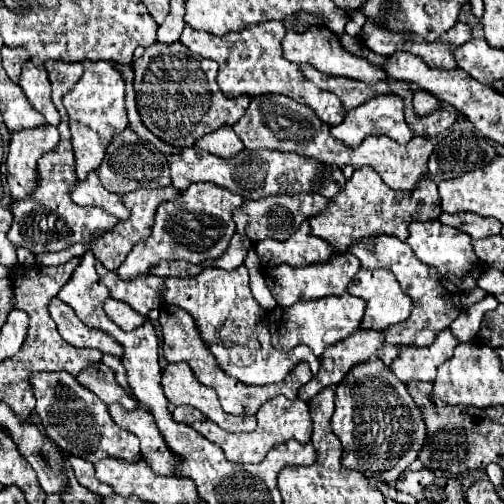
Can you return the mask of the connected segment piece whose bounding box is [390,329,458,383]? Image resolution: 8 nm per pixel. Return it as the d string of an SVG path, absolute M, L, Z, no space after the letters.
M444 329L438 333L434 345L426 349L400 349L400 357L392 363L392 371L400 381L418 379L418 381L434 381L438 365L442 361L450 359L450 353L458 345L456 337L450 333L450 329Z

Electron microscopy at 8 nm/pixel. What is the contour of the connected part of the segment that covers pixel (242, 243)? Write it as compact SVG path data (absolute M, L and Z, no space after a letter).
M236 233L236 235L232 237L226 253L224 253L222 257L214 259L212 265L222 267L222 269L226 269L226 271L232 271L232 269L236 269L238 265L242 265L242 261L244 261L244 257L246 257L246 253L248 253L250 247L252 247L252 241L250 241L248 237L242 237L240 233Z

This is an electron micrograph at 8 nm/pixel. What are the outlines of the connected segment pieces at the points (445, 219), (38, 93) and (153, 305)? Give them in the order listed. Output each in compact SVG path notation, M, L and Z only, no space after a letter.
M442 213L440 221L444 225L464 231L472 239L486 239L486 237L498 235L502 229L500 221L494 221L492 217L478 217L476 213L454 213L454 215Z
M26 61L22 65L18 85L22 87L24 95L32 103L32 107L44 115L46 123L56 127L60 123L60 115L54 109L54 103L50 101L50 81L46 77L46 71L42 67L34 65L32 61Z
M96 261L96 271L108 287L110 297L130 303L130 307L140 315L146 317L148 311L162 307L162 301L158 301L158 285L162 285L162 277L140 275L132 281L124 281L118 277L116 271L108 271L106 267L102 267L100 261Z

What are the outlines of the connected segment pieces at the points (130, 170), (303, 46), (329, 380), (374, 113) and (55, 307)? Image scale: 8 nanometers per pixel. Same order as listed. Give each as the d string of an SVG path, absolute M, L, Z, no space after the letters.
M130 127L120 131L118 135L112 137L110 145L106 147L106 155L96 169L100 183L110 191L110 193L130 193L134 189L160 189L170 185L170 175L166 169L166 155L162 155L158 149L148 149L146 145L140 143L140 137L132 133Z
M294 17L284 19L284 25L288 29L284 41L282 41L282 49L284 49L284 57L290 63L302 65L308 63L314 69L318 69L324 75L330 77L350 77L356 81L366 81L368 85L376 85L378 81L388 81L388 73L382 67L370 65L368 61L362 61L360 57L350 57L350 53L346 53L342 49L342 45L338 45L338 35L332 33L330 29L308 29L306 33L290 33L290 21L294 21Z
M362 329L352 333L338 345L326 347L326 353L322 353L320 357L318 375L312 377L310 383L302 385L298 397L302 401L310 401L310 397L314 397L324 387L338 385L340 381L344 381L346 373L352 367L370 361L380 347L382 347L382 331L362 331Z
M374 97L346 113L344 121L330 129L334 139L346 147L358 147L370 135L386 135L400 145L406 145L414 133L408 129L400 97Z
M58 297L50 301L50 317L58 325L58 333L62 335L62 339L68 341L70 345L94 347L94 349L100 349L102 353L122 357L122 345L118 345L118 341L114 341L108 333L100 329L92 329L84 325L64 301L58 301Z

